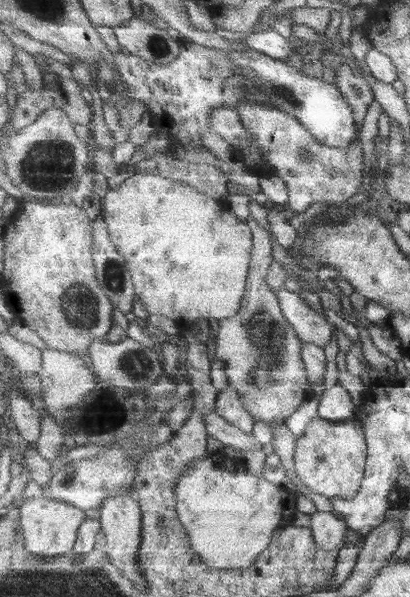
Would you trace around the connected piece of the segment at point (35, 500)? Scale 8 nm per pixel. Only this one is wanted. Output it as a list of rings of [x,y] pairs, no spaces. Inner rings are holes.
[[[46,493],[18,501],[27,549],[33,555],[63,556],[75,548],[79,530],[87,512],[63,501],[50,499]]]

